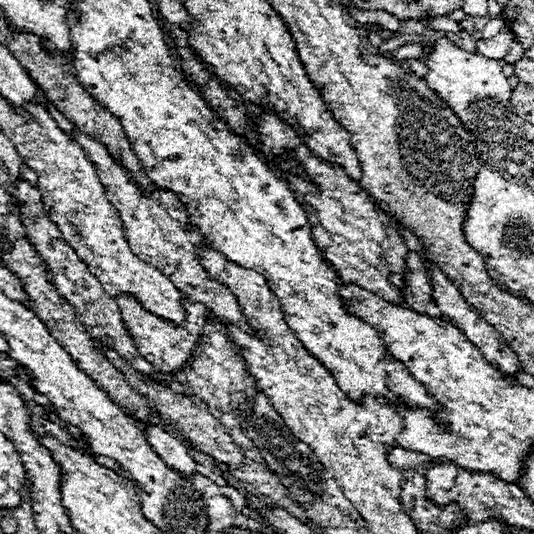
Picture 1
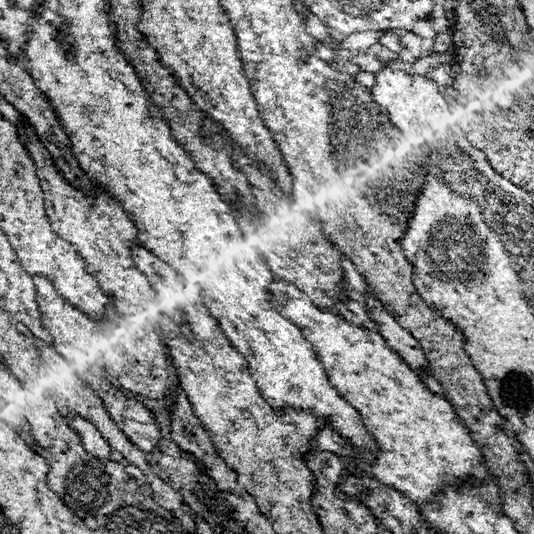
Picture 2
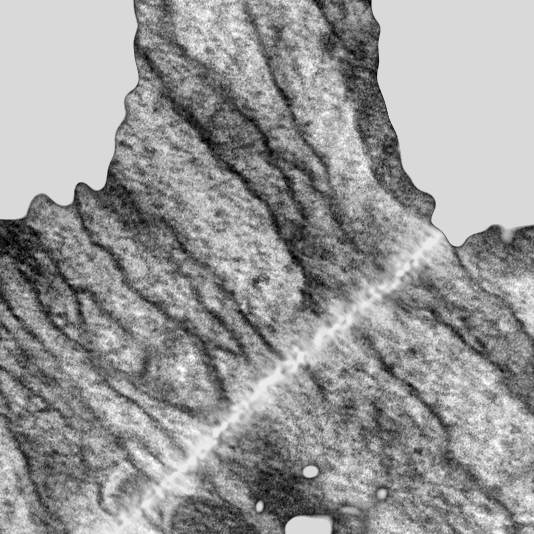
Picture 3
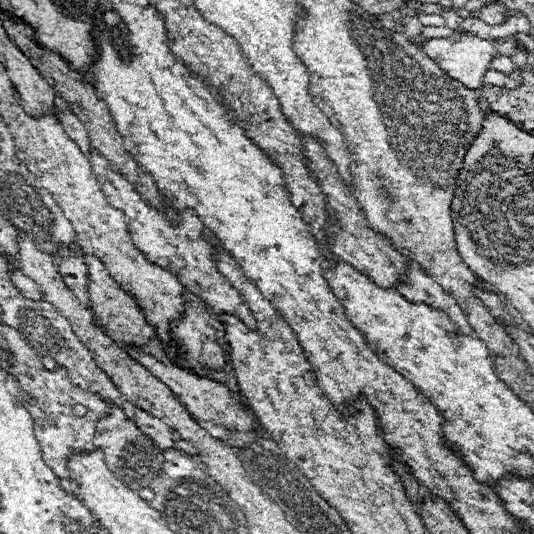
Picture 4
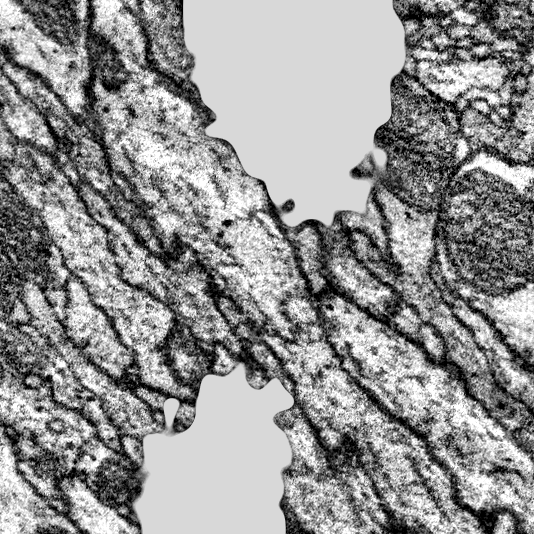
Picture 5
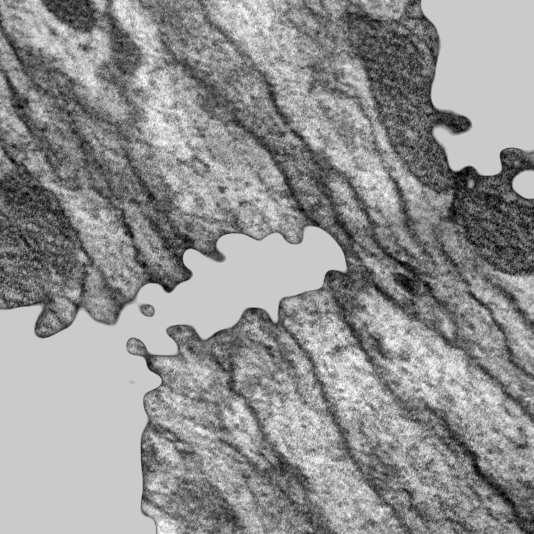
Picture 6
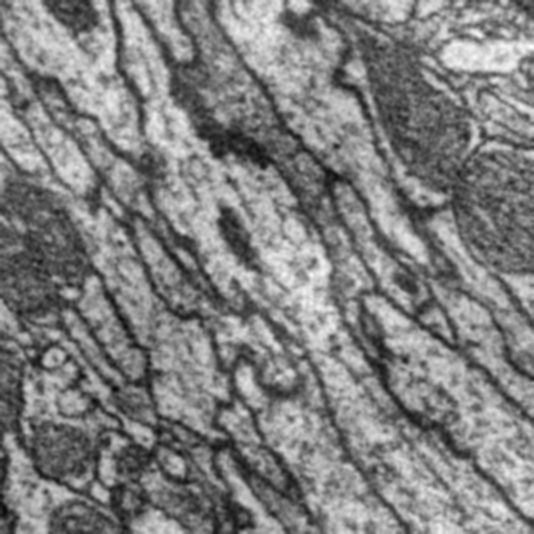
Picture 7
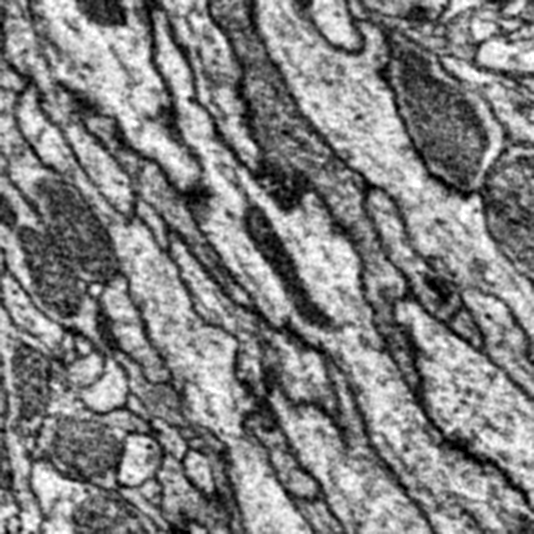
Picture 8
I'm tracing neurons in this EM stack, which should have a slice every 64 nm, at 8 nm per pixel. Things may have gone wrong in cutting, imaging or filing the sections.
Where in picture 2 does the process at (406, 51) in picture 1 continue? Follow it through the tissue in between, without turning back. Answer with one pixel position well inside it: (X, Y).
(367, 63)

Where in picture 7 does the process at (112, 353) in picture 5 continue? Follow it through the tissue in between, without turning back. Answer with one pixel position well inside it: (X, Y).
(97, 307)

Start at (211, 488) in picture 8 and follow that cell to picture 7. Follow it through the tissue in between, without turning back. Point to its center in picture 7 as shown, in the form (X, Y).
(175, 466)

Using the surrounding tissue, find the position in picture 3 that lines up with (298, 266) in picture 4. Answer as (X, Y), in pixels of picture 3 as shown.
(288, 299)

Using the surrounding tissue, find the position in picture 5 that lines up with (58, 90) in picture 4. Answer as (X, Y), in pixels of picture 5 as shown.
(43, 107)

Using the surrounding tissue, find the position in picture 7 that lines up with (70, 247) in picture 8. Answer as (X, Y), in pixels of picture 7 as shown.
(44, 252)

